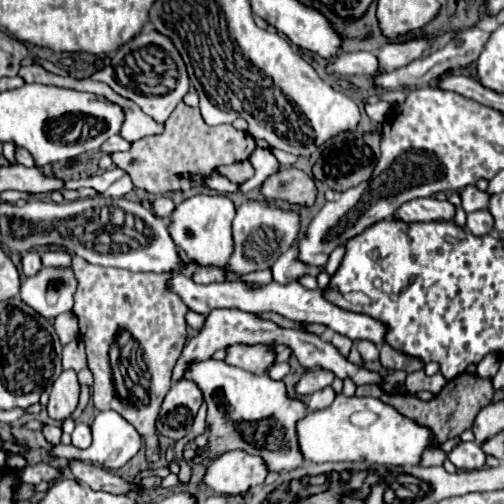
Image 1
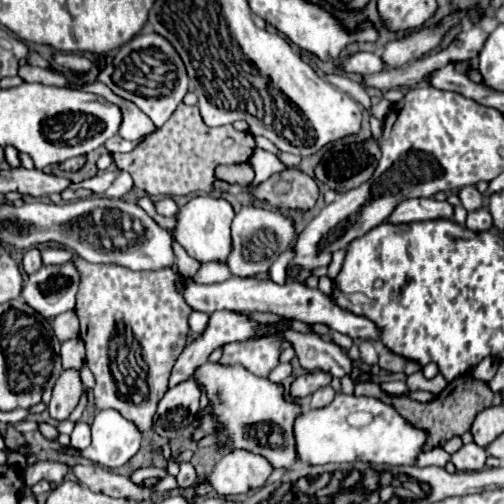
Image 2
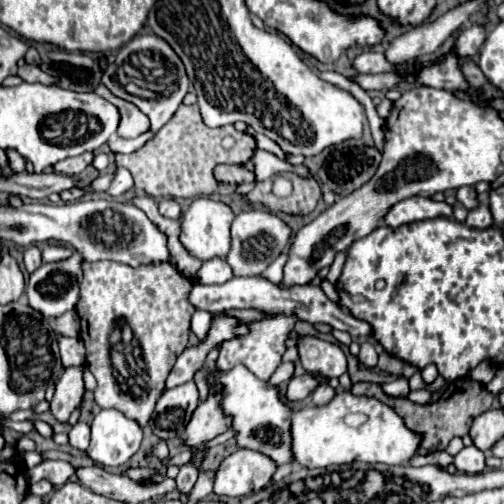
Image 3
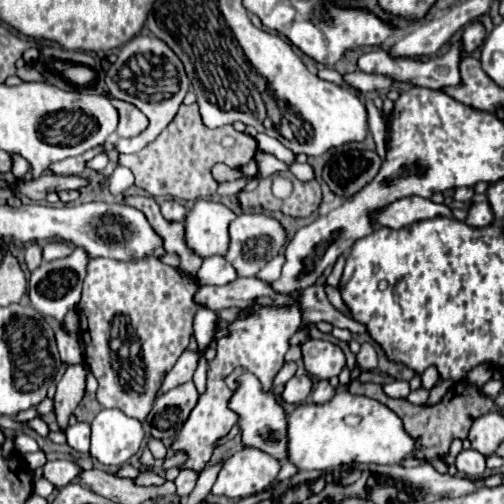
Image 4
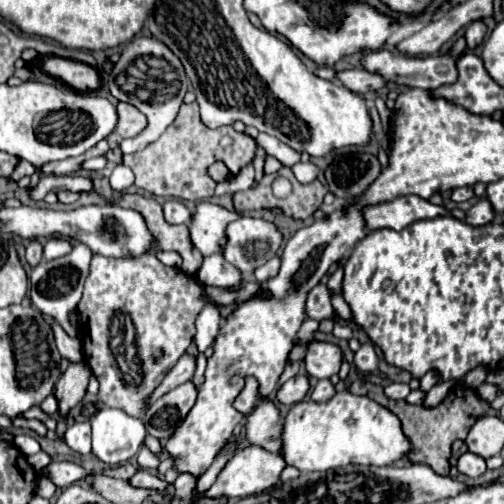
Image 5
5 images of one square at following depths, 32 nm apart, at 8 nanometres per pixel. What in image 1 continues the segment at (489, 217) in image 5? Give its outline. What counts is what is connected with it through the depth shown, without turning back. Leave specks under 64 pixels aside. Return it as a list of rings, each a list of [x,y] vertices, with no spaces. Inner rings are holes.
[[[484,208],[484,210],[476,210],[476,212],[470,212],[470,214],[468,214],[466,228],[468,228],[474,236],[488,234],[488,232],[494,230],[494,218],[492,218],[492,214],[490,214],[486,208]]]

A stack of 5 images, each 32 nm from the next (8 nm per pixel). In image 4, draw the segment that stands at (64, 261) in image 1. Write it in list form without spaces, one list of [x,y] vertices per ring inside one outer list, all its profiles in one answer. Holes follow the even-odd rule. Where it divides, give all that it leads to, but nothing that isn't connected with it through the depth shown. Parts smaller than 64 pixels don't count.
[[[54,240],[54,242],[46,242],[42,250],[44,250],[44,260],[56,260],[68,256],[72,252],[72,244],[64,240]]]

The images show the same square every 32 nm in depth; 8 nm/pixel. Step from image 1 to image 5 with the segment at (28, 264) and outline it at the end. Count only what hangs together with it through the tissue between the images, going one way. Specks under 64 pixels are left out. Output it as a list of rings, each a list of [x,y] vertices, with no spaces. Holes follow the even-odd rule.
[[[30,240],[26,244],[26,260],[30,262],[30,266],[36,266],[42,260],[42,244],[38,240]]]

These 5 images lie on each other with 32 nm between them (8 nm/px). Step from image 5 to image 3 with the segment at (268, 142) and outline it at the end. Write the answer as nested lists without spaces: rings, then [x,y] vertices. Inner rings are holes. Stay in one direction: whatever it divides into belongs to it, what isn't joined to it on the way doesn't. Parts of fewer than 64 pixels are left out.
[[[256,134],[254,138],[256,138],[256,142],[258,142],[258,148],[260,148],[260,150],[272,152],[272,154],[276,154],[276,156],[278,156],[278,158],[282,158],[282,160],[288,156],[288,152],[284,152],[284,150],[282,150],[274,140],[272,140],[272,138],[268,138],[268,136],[264,136],[264,134]]]

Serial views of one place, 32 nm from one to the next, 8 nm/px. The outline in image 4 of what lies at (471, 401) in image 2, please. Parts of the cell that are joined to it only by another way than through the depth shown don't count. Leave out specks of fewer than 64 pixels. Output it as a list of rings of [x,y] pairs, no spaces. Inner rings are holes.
[[[460,380],[456,382],[448,392],[446,396],[436,404],[436,406],[416,406],[416,404],[410,404],[408,400],[394,400],[394,398],[388,398],[382,390],[380,384],[370,384],[370,382],[350,382],[348,390],[352,394],[362,394],[362,396],[368,396],[368,398],[374,398],[378,402],[382,402],[384,406],[388,406],[392,412],[396,412],[400,416],[400,420],[404,422],[404,430],[414,438],[414,458],[420,458],[420,460],[426,460],[428,464],[432,464],[438,472],[446,474],[448,472],[448,464],[444,464],[444,456],[448,454],[448,448],[450,448],[450,442],[454,438],[466,438],[468,436],[468,430],[472,426],[472,422],[478,418],[478,416],[484,416],[490,412],[492,408],[492,400],[482,396],[478,386],[474,384],[468,384],[466,380]]]

